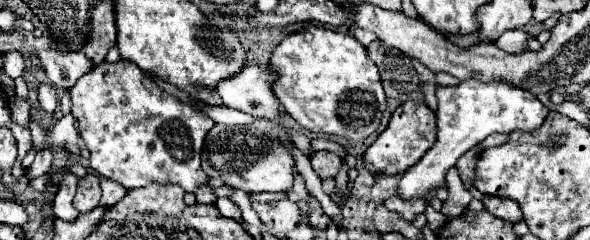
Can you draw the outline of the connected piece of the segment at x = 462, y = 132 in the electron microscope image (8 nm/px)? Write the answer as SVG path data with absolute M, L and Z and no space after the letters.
M467 78L457 86L441 88L437 86L437 142L431 150L411 166L401 182L399 182L399 196L403 200L411 200L417 196L427 196L431 188L445 186L445 174L449 168L455 166L457 158L461 158L467 150L483 142L491 134L511 134L515 130L533 132L541 128L545 122L549 108L537 100L535 94L513 86L511 82L493 80L481 82L477 78Z

